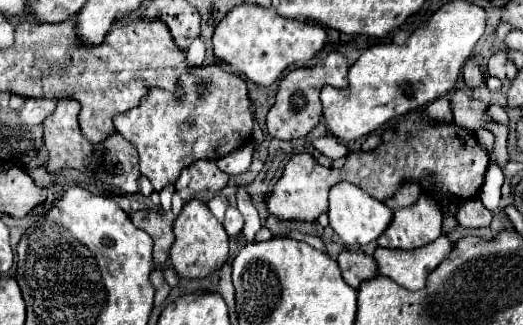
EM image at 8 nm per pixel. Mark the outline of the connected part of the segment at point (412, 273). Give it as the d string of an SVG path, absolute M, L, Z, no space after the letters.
M447 235L437 237L433 243L417 249L383 249L377 247L375 259L379 265L379 275L387 275L409 291L423 289L427 275L451 253L453 245Z

